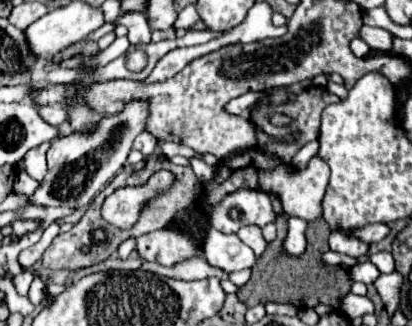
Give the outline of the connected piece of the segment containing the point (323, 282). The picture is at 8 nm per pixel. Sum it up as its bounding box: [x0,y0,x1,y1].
[238,215,352,309]

